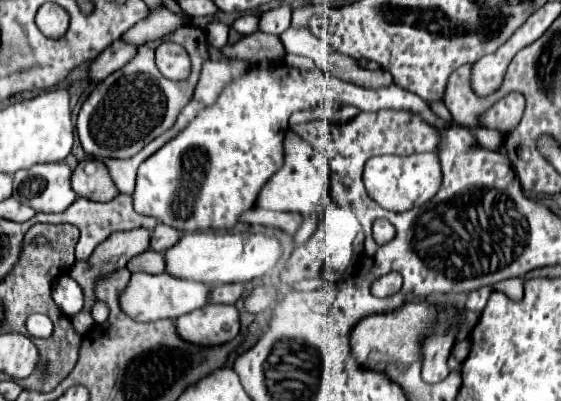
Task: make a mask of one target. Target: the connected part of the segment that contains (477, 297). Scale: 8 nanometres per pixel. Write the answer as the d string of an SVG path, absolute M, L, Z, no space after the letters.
M482 287L482 289L472 291L472 293L468 295L464 307L468 307L470 311L482 311L484 305L486 305L486 301L488 301L488 295L490 295L490 293L492 293L490 287Z

